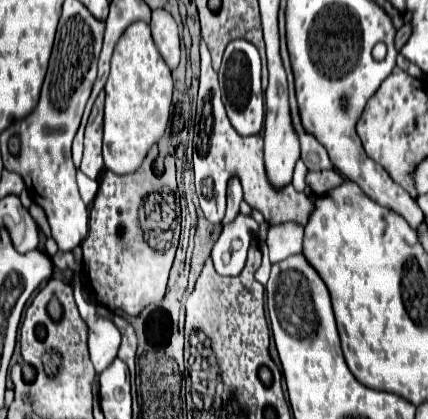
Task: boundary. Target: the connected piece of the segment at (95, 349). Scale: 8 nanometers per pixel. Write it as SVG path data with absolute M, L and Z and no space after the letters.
M74 276L72 287L78 311L90 329L90 335L88 335L90 359L94 363L96 375L100 375L108 365L112 365L112 361L118 355L120 331L110 319L104 319L96 314L96 307L84 292L80 276Z

